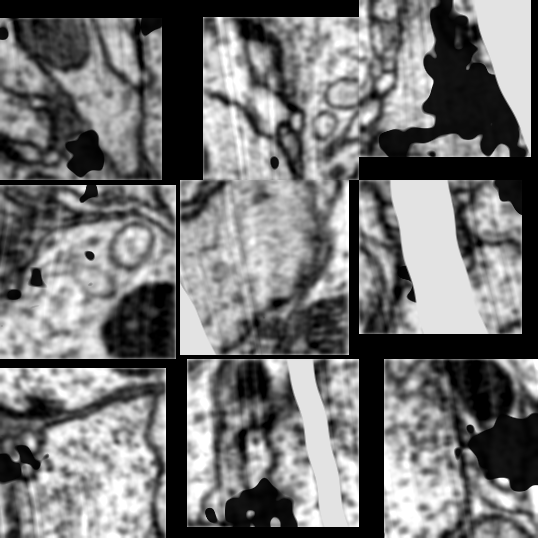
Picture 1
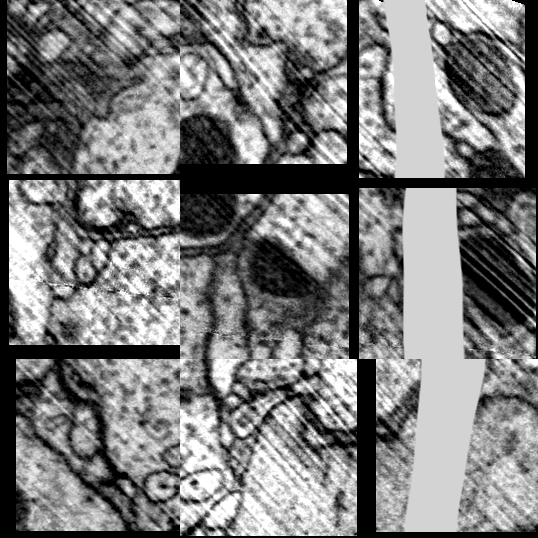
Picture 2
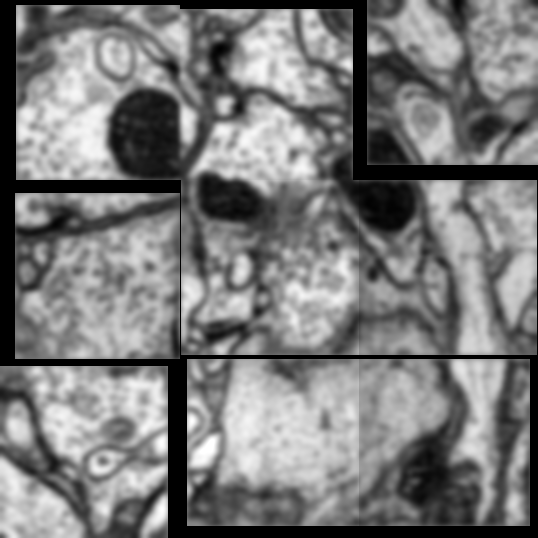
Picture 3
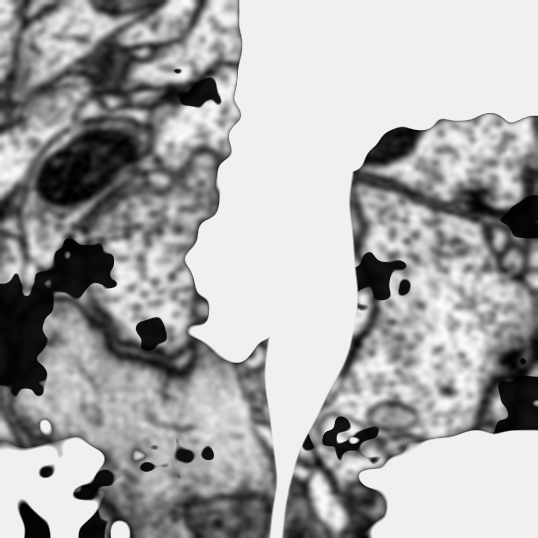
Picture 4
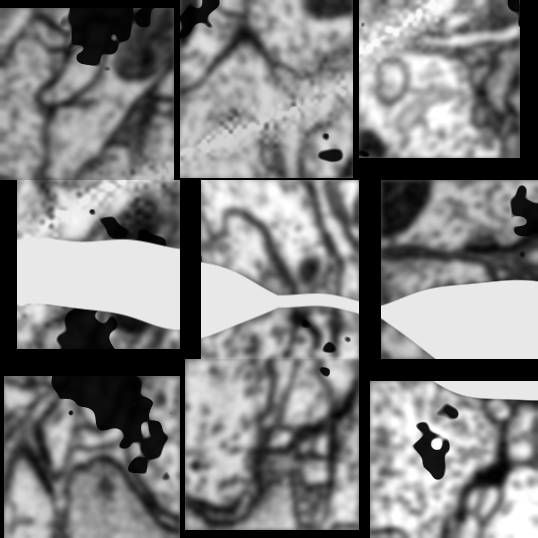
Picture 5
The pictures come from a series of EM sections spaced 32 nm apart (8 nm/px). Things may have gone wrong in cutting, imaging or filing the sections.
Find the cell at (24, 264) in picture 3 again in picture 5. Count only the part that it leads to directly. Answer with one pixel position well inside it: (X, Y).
(497, 407)

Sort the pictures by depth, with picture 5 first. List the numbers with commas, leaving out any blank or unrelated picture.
5, 1, 4, 2, 3

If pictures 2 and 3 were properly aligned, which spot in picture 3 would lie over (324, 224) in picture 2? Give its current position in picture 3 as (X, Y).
(257, 154)

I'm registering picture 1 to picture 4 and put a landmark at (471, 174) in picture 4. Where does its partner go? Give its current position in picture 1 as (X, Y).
(38, 382)

